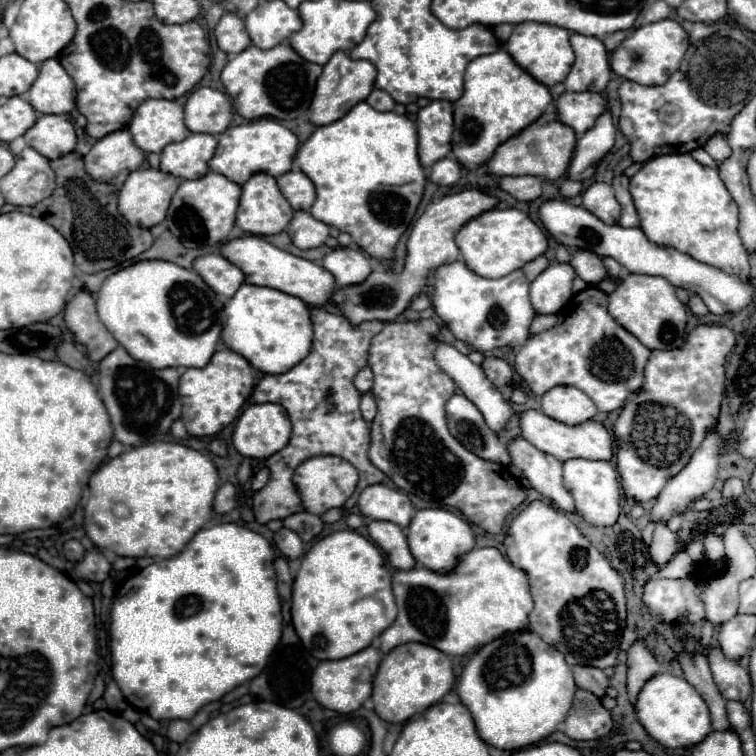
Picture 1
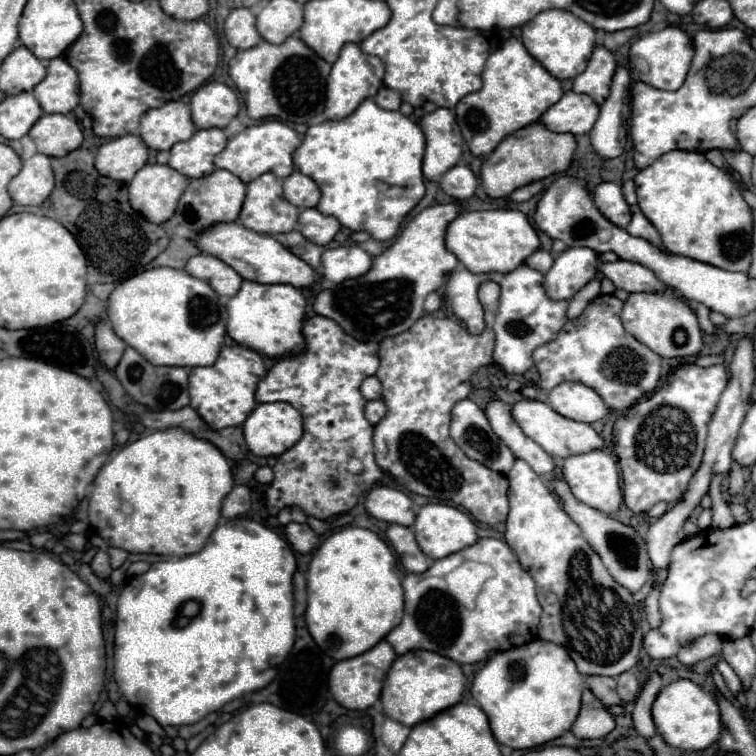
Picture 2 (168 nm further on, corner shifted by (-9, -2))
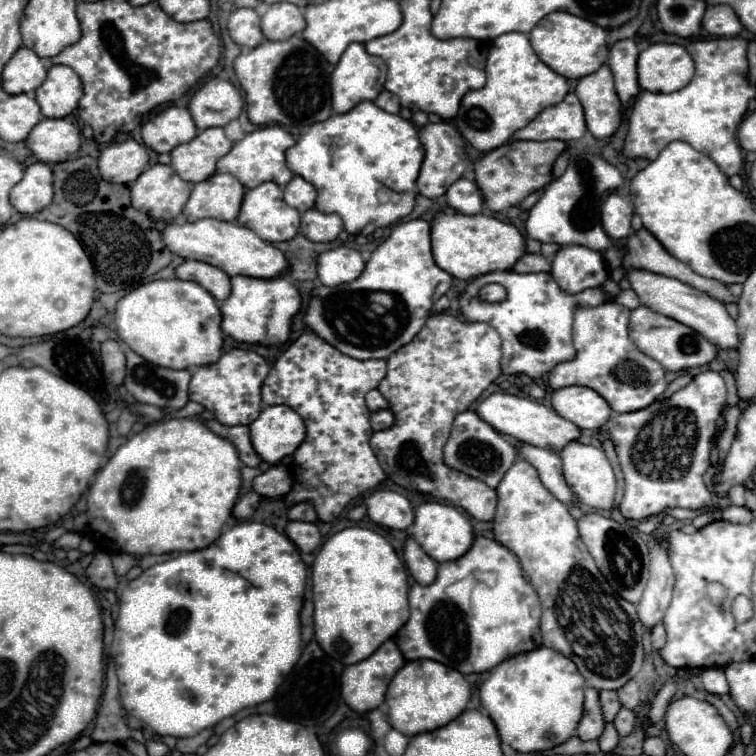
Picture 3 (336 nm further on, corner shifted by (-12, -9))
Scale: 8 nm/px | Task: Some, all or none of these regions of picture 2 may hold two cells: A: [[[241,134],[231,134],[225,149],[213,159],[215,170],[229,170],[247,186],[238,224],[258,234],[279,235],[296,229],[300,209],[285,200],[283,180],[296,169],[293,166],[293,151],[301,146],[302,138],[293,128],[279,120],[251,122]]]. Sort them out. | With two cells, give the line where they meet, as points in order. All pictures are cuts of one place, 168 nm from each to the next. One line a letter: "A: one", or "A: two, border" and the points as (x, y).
A: two, border (281, 178), (275, 174), (265, 172), (245, 184)

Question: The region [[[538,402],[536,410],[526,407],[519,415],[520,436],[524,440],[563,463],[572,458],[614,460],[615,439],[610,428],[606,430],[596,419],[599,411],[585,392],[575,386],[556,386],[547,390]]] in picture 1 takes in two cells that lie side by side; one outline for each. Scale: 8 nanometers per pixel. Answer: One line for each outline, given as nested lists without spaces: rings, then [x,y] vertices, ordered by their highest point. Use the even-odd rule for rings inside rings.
[[[556,386],[547,390],[538,400],[541,412],[563,424],[583,424],[596,419],[599,411],[592,399],[575,386]]]
[[[526,407],[519,415],[520,436],[527,440],[532,446],[538,448],[546,454],[551,454],[560,460],[560,462],[570,460],[572,458],[580,458],[587,460],[614,460],[614,443],[610,428],[606,430],[600,422],[600,419],[586,420],[583,424],[568,425],[558,420],[554,420],[550,416],[546,416],[541,409],[535,407],[536,410],[530,410]]]

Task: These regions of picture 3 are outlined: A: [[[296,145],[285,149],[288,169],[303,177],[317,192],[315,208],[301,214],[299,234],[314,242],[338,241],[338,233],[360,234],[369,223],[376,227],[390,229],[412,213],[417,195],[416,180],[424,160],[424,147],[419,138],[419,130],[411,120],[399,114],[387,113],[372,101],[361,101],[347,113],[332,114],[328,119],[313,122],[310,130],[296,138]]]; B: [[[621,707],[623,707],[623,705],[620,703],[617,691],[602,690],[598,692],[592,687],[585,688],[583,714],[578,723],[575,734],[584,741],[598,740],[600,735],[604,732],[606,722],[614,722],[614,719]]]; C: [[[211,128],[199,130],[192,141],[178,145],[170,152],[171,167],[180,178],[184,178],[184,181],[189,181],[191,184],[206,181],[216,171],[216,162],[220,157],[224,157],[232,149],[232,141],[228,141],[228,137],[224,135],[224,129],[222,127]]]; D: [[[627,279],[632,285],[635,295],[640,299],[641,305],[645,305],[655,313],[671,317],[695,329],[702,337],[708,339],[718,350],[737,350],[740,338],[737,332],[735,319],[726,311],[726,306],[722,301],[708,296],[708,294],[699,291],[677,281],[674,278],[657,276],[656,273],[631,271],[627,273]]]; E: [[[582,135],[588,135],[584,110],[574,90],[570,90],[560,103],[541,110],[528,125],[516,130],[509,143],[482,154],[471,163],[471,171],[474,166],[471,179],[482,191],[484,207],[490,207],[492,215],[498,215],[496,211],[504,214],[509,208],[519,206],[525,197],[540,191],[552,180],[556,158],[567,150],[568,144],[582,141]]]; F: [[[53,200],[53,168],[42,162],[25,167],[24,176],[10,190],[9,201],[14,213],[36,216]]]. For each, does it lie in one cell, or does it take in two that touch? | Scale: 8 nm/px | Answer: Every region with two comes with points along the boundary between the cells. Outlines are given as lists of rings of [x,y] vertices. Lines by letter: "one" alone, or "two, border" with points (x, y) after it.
A: two, border (314, 208), (318, 208), (323, 212), (335, 212), (342, 221), (344, 232)
B: two, border (599, 692), (598, 700), (605, 722)
C: one
D: one
E: two, border (511, 140), (558, 139), (568, 143)
F: one

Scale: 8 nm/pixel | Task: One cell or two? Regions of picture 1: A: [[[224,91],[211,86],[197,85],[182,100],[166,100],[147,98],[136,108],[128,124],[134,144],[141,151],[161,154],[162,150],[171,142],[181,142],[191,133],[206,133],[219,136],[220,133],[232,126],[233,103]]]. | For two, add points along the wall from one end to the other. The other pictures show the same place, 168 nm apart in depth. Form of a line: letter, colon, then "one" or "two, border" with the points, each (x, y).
A: two, border (183, 101), (183, 120), (190, 133)

